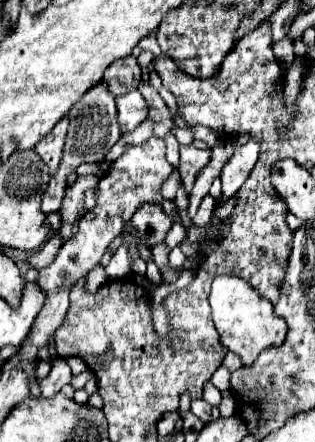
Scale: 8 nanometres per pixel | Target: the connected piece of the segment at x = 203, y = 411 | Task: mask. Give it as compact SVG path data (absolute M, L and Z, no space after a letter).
M192 400L192 412L194 412L202 422L208 422L208 420L210 420L210 410L212 410L212 406L210 406L206 400Z

